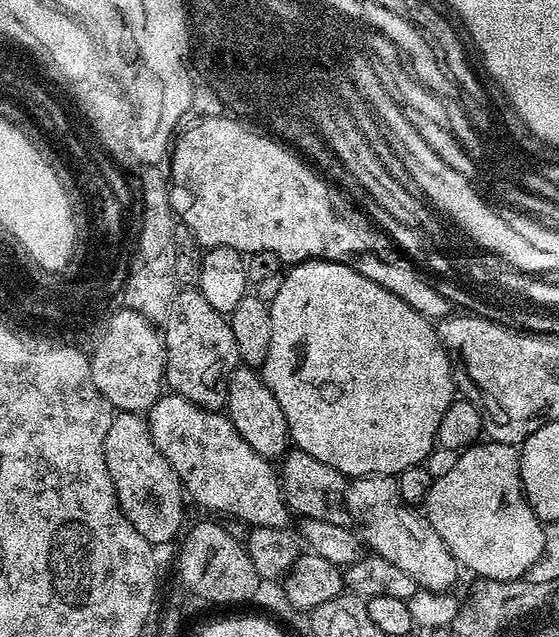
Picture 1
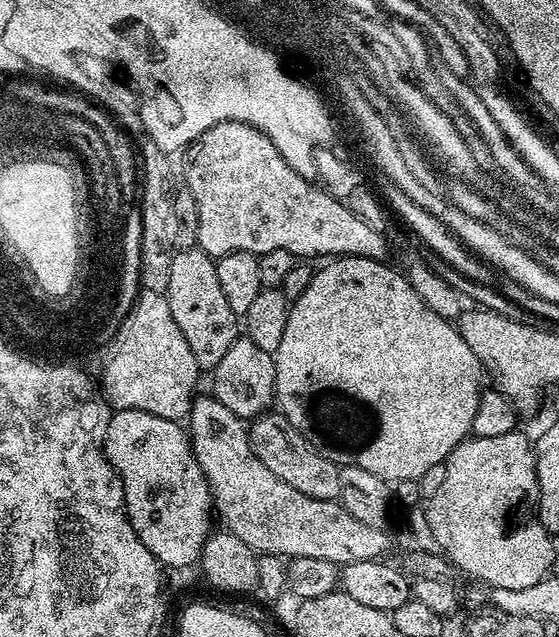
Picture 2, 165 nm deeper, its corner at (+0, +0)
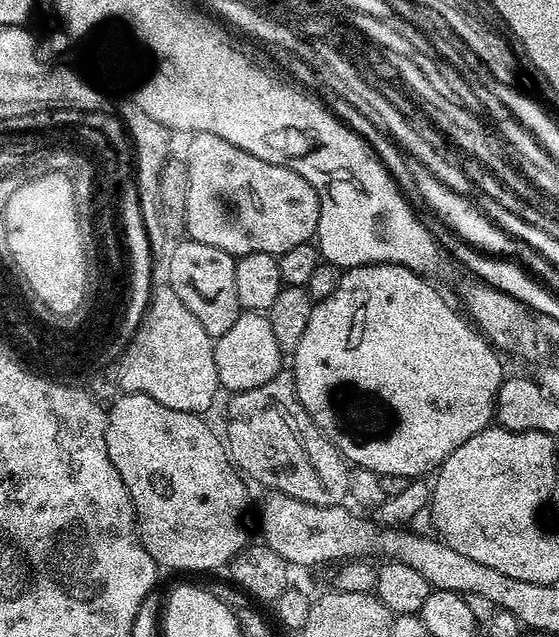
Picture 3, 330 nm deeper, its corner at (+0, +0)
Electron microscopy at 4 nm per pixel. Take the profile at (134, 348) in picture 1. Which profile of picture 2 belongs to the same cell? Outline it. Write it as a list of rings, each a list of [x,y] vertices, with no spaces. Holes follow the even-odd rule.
[[[154,290],[137,293],[132,308],[117,328],[116,337],[106,349],[103,368],[98,384],[109,409],[146,410],[146,414],[158,414],[158,418],[187,421],[202,369],[182,330],[178,330],[178,322],[174,322],[165,293]]]

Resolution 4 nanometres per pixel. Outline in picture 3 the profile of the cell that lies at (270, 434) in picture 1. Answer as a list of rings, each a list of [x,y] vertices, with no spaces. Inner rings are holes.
[[[241,311],[239,318],[222,334],[214,344],[214,366],[216,378],[221,389],[229,388],[229,393],[254,390],[281,375],[280,359],[282,353],[274,330],[270,330],[267,315],[259,312]]]

